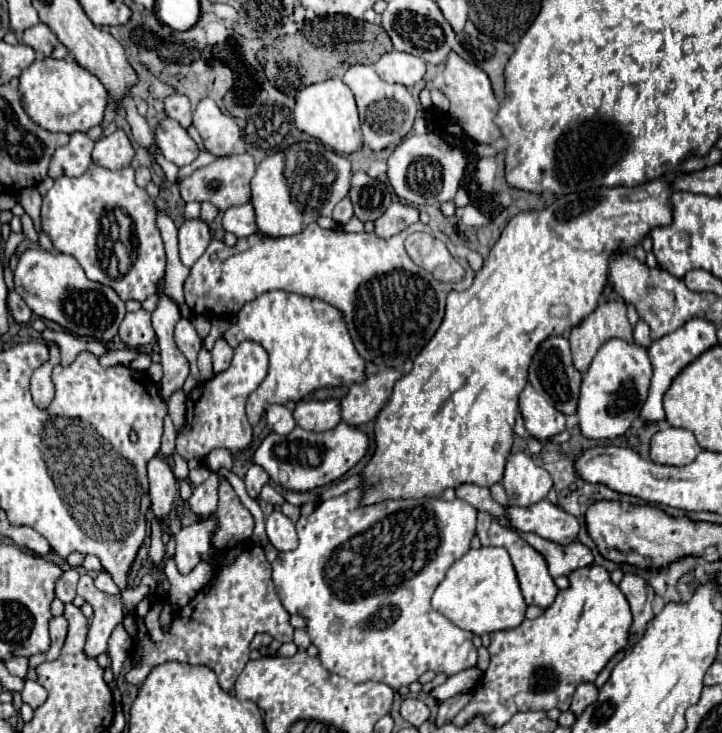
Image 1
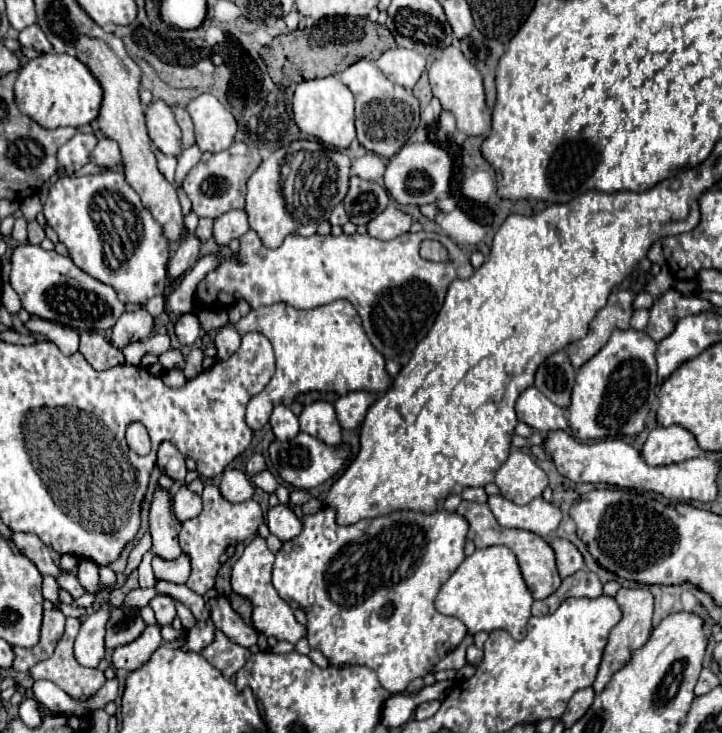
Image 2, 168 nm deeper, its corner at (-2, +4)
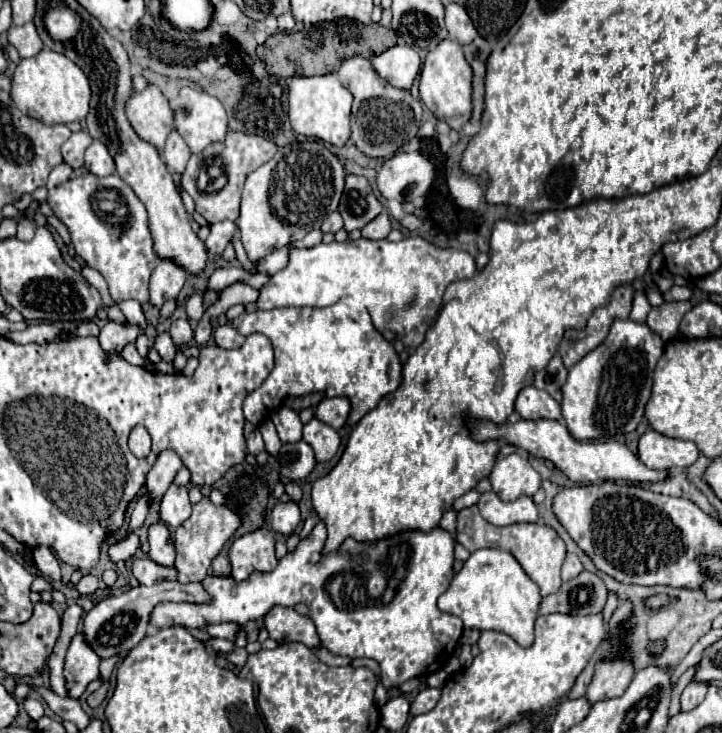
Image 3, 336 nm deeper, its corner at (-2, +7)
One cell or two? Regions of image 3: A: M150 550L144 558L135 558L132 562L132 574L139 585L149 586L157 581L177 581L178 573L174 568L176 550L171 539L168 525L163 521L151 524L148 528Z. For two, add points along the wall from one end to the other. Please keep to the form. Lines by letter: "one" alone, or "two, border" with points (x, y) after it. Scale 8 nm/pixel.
A: two, border (146, 556), (165, 566), (173, 567)

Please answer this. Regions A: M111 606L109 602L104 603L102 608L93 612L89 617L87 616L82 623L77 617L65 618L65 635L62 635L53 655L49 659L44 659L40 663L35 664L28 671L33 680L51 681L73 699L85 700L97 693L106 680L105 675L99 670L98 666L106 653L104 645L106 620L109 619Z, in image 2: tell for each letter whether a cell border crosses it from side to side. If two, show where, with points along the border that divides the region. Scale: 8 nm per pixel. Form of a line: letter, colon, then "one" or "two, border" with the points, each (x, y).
A: two, border (82, 623), (73, 641), (73, 655), (81, 665), (97, 668)

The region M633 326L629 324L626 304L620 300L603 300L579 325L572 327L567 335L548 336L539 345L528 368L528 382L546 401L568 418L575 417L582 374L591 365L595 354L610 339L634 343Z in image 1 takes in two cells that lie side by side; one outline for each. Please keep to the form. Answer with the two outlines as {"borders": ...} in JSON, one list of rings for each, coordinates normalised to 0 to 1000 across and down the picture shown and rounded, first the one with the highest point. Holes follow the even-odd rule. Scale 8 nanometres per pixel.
{"borders":[[[[835,409],[802,443],[785,454],[796,503],[810,509],[824,483],[845,462],[878,468],[867,415],[859,409]]],[[[785,457],[759,458],[759,462],[749,467],[733,497],[731,521],[771,561],[777,561],[787,570],[796,569],[805,535],[806,509],[795,501]]]]}

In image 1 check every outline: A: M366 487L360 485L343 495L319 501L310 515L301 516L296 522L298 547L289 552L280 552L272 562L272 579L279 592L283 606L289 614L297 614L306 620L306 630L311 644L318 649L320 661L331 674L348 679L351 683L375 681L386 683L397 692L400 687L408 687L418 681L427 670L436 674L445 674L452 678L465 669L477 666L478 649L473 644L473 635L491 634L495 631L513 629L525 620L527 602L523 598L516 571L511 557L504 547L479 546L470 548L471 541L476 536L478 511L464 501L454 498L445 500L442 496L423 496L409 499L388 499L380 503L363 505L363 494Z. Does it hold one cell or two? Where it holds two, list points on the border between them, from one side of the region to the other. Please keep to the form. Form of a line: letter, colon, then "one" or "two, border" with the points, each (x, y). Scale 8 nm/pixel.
A: two, border (470, 548), (448, 567), (432, 592), (430, 604), (452, 622), (474, 634)

